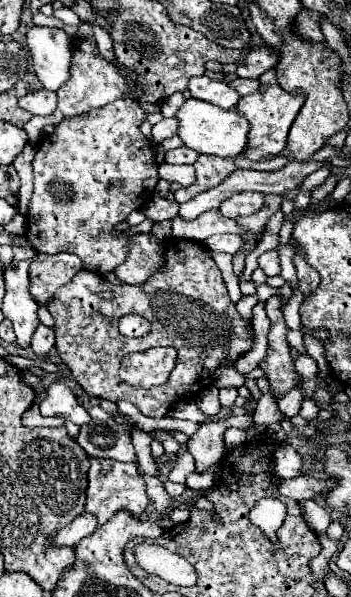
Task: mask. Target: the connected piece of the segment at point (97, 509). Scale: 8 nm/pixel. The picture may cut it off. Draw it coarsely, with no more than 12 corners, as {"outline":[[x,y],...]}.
{"outline":[[91,459],[85,513],[139,517],[149,497],[133,463]]}

